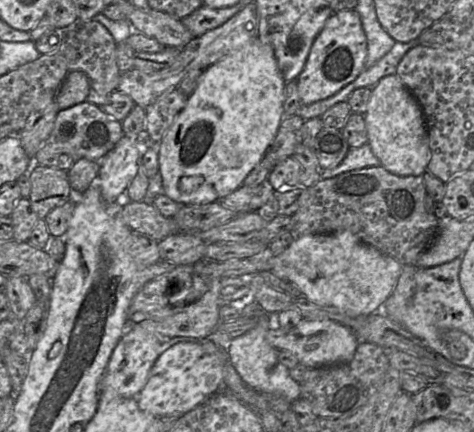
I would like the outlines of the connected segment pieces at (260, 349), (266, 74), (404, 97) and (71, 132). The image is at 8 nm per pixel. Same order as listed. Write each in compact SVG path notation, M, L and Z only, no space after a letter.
M262 312L253 329L231 340L228 354L235 370L247 385L267 394L281 396L292 403L301 397L300 383L290 376L289 369L278 359L278 350L266 339L270 328L279 327L277 315L278 313L266 315Z
M259 38L250 40L241 49L205 69L197 88L158 144L164 194L183 205L205 204L215 202L243 185L244 179L263 159L277 135L283 120L286 83L272 48Z
M398 75L383 77L371 88L364 113L368 144L381 166L398 176L422 176L427 171L431 151L423 112Z
M85 101L58 112L52 136L70 147L75 160L86 158L99 162L114 148L124 132L121 122L107 115L100 107Z

